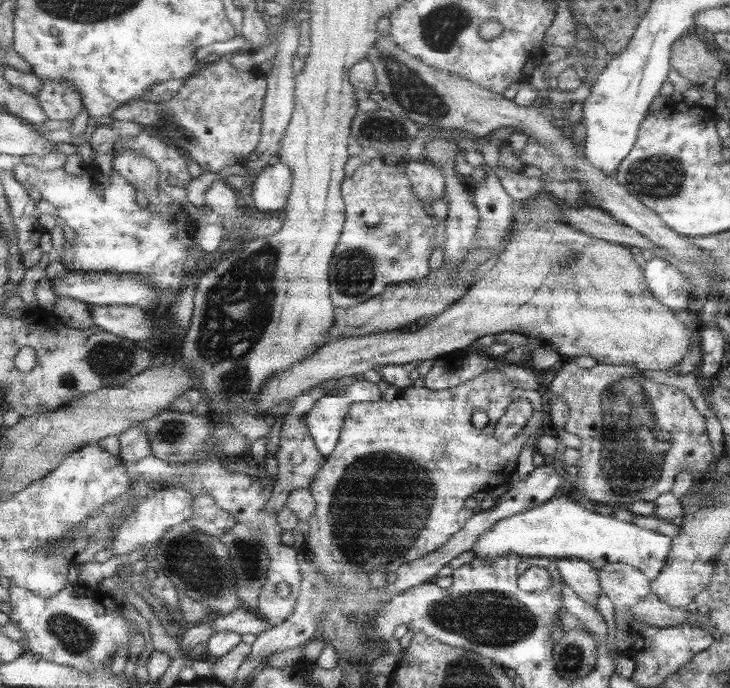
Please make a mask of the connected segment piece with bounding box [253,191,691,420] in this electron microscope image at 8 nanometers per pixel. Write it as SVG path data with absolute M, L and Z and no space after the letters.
M541 191L532 198L520 202L512 226L512 238L496 257L496 264L485 272L483 278L472 282L466 292L443 313L416 332L369 334L341 338L323 346L314 356L303 360L295 368L277 374L263 390L254 412L258 418L271 418L268 410L276 408L284 400L294 401L302 393L318 386L329 386L344 376L357 376L368 370L380 371L388 365L402 365L415 361L438 359L475 344L481 336L498 333L518 333L541 340L552 346L562 357L592 356L597 364L634 366L638 370L671 370L687 353L690 344L690 326L677 319L674 312L660 304L644 282L643 270L633 259L634 250L612 244L584 234L572 226L566 226L558 218L560 205L550 195Z

